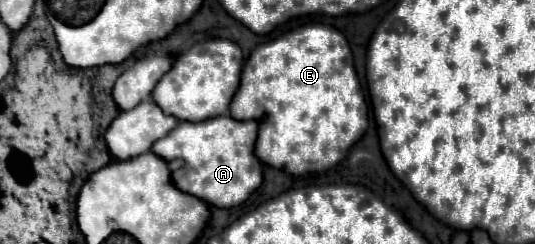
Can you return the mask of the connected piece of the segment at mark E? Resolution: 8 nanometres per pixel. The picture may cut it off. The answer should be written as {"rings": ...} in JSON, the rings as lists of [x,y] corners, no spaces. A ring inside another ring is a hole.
{"rings":[[[327,25],[299,26],[253,49],[241,71],[241,83],[231,101],[229,115],[233,119],[255,119],[259,123],[255,141],[257,159],[291,175],[321,173],[335,167],[345,157],[345,151],[365,133],[369,123],[349,43],[341,41],[341,33]]]}

